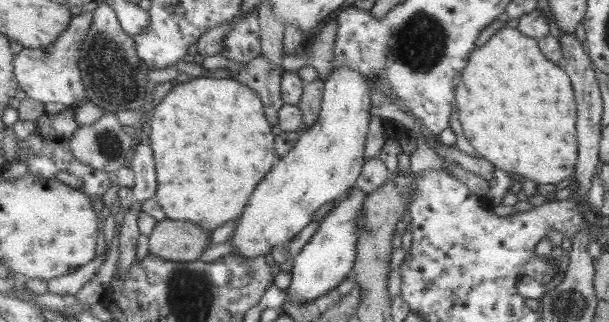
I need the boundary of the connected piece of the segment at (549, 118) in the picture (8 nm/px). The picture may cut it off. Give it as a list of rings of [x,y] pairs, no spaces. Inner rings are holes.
[[[504,27],[498,30],[491,38],[480,48],[476,48],[468,60],[468,66],[464,68],[462,80],[456,84],[456,106],[458,106],[458,120],[464,131],[464,136],[469,140],[471,146],[480,157],[490,161],[497,169],[504,172],[513,172],[520,174],[528,180],[533,180],[537,184],[554,184],[569,178],[574,174],[576,161],[578,158],[578,142],[576,142],[576,130],[574,130],[574,120],[576,120],[576,100],[574,100],[571,80],[562,66],[553,64],[548,58],[541,54],[537,39],[530,38],[522,34],[517,28]]]

